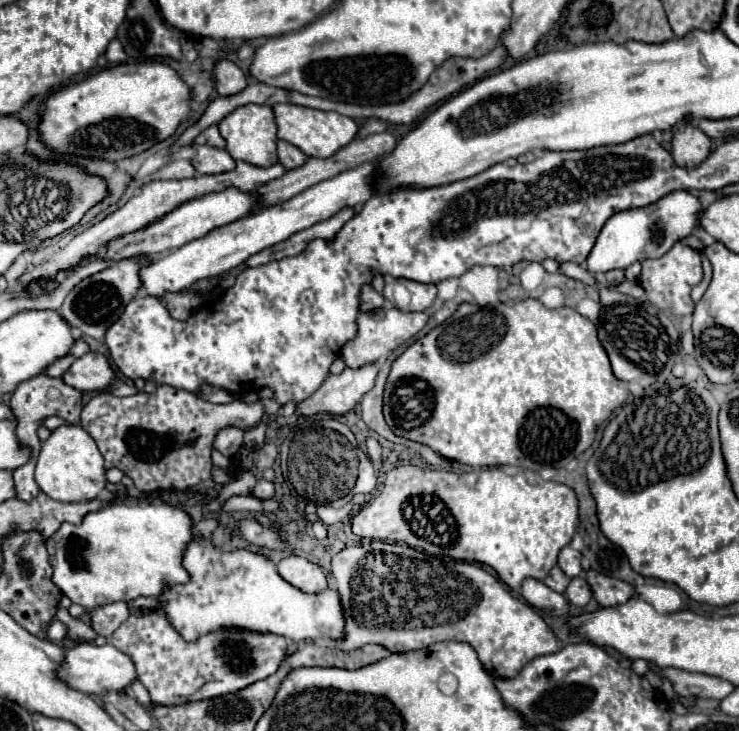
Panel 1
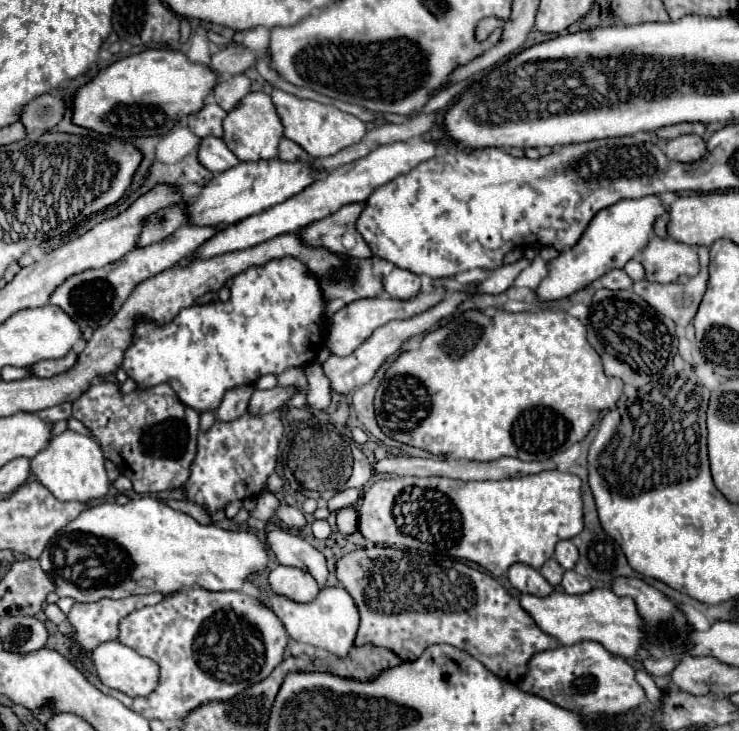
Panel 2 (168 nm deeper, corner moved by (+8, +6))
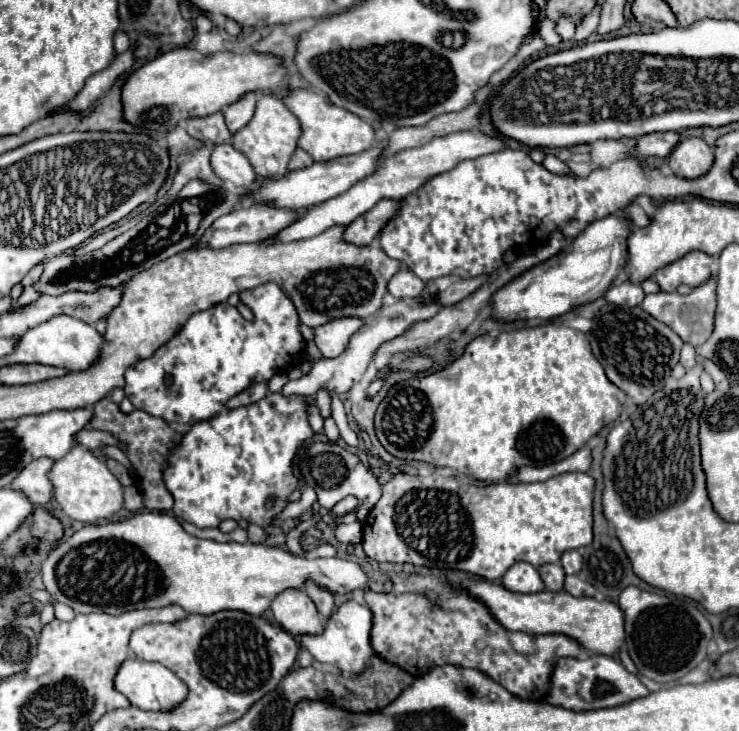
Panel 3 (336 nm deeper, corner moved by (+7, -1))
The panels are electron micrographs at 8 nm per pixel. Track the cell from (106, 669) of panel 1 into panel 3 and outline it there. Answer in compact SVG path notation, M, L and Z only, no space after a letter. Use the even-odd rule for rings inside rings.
M134 658L124 662L124 666L120 666L114 684L116 690L120 690L132 702L132 706L138 706L140 710L152 710L152 712L170 712L188 696L188 686L172 670L168 670L158 662L144 662Z

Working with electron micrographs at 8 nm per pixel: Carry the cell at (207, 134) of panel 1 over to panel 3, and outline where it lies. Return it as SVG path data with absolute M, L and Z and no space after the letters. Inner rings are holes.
M222 112L210 114L210 116L202 116L202 118L188 118L186 120L186 128L188 134L200 142L212 142L212 144L220 144L224 140L228 140L232 134L224 124L224 116Z

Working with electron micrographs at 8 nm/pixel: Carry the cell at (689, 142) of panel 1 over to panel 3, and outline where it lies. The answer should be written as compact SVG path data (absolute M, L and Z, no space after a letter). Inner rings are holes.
M702 138L682 140L670 154L670 168L680 178L700 178L714 164L714 152Z

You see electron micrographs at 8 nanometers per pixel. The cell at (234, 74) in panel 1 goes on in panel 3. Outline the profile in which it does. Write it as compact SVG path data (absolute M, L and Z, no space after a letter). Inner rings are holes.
M252 92L242 96L238 102L226 106L222 112L224 112L224 118L226 118L228 130L234 134L240 128L244 128L252 120L254 110L256 110L256 96Z

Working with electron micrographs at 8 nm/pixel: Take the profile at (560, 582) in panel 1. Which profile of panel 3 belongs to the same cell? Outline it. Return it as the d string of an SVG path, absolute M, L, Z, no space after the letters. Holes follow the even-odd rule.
M556 562L556 564L544 564L538 568L538 574L540 578L544 580L544 586L546 590L552 590L552 592L558 592L562 586L564 586L564 568Z

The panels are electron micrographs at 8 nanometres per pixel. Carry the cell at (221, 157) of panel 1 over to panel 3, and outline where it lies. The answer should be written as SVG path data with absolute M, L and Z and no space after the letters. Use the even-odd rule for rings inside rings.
M230 144L214 146L212 168L214 168L216 176L220 176L222 180L232 182L240 188L250 188L258 178L252 164L248 162L248 158Z

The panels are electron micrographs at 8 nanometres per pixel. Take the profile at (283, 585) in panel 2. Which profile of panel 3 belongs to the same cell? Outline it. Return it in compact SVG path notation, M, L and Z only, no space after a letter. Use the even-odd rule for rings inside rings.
M284 590L272 602L272 614L276 624L290 632L294 638L304 634L322 634L324 624L316 614L316 606L306 596L304 590Z

